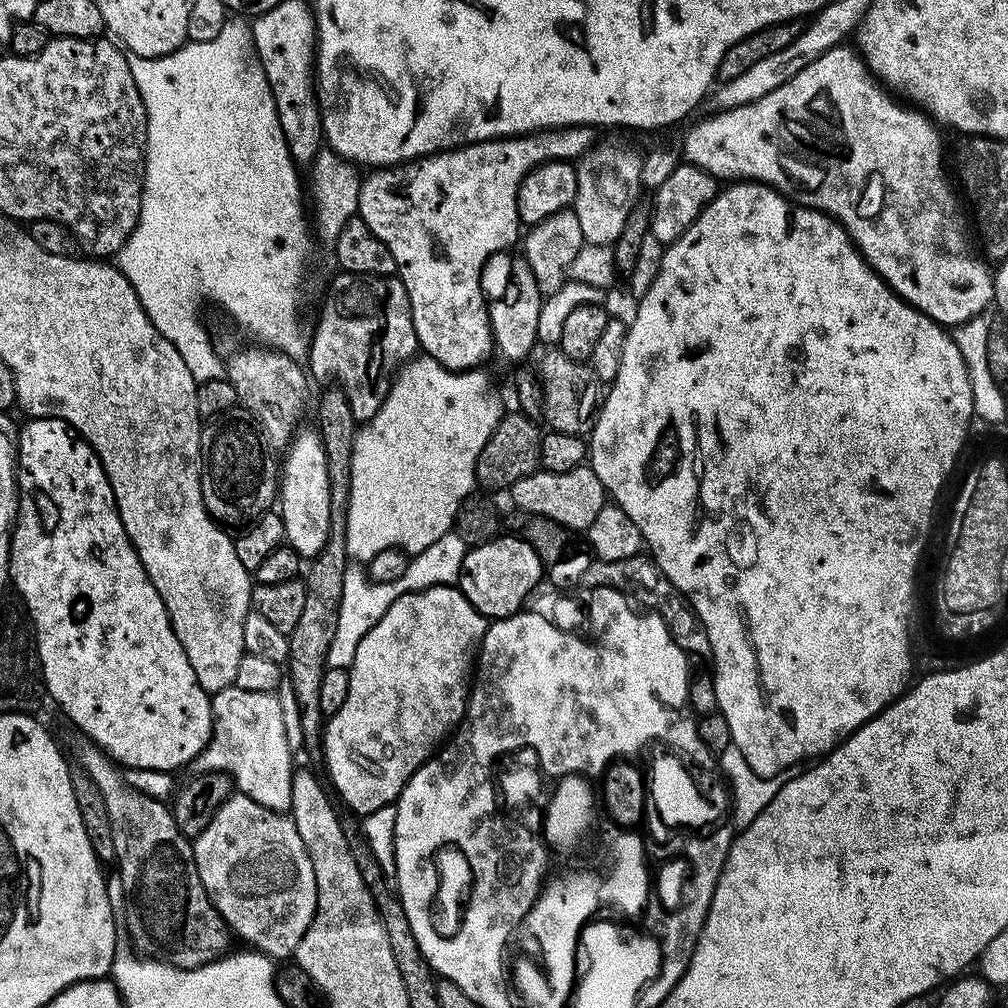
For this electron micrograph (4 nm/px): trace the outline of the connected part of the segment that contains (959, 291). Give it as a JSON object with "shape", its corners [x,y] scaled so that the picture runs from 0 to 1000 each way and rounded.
{"shape":[[[848,47],[824,48],[819,50],[819,54],[815,54],[815,58],[808,58],[808,62],[804,62],[804,65],[800,65],[793,73],[788,73],[788,77],[784,77],[784,81],[776,81],[776,85],[772,85],[772,89],[764,89],[764,93],[752,97],[752,101],[728,105],[718,110],[710,109],[707,110],[707,115],[692,120],[679,135],[678,158],[682,162],[692,165],[697,171],[709,175],[711,180],[760,183],[769,190],[781,194],[787,202],[793,205],[807,206],[809,210],[818,210],[820,214],[830,218],[841,229],[841,234],[849,243],[850,250],[881,281],[882,286],[894,298],[904,302],[915,313],[922,313],[927,320],[934,323],[956,321],[958,318],[973,313],[979,302],[985,301],[984,276],[986,270],[975,257],[968,258],[963,244],[960,243],[960,230],[956,227],[956,214],[952,211],[952,202],[948,199],[947,192],[944,191],[945,180],[942,175],[942,180],[940,180],[940,175],[937,172],[937,143],[933,140],[934,128],[930,126],[924,115],[900,102],[897,104],[892,103],[892,101],[897,102],[890,98],[884,90],[875,86],[873,80],[865,74],[861,64],[857,63],[857,57]]]}

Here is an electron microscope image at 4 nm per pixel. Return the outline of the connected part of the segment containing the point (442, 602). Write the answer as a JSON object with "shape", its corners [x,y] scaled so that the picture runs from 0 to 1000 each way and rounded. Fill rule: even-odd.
{"shape":[[[434,581],[424,583],[418,587],[404,587],[402,591],[396,591],[383,605],[380,613],[375,615],[373,620],[361,630],[359,637],[355,637],[355,645],[351,649],[349,658],[345,663],[345,688],[343,688],[343,696],[339,696],[339,704],[331,707],[319,722],[321,762],[325,765],[325,770],[329,773],[330,780],[333,781],[334,787],[332,786],[332,789],[334,791],[337,789],[341,793],[341,798],[345,801],[345,804],[352,807],[354,811],[360,812],[371,805],[379,804],[380,801],[392,799],[398,784],[401,783],[401,777],[405,775],[405,771],[412,768],[414,762],[418,762],[422,754],[430,749],[431,743],[434,741],[433,730],[441,729],[440,731],[443,731],[459,714],[460,703],[466,686],[466,672],[470,667],[469,660],[466,661],[466,654],[468,656],[471,654],[476,640],[480,637],[480,630],[484,621],[485,616],[482,614],[479,606],[471,603],[461,593],[455,582]]]}

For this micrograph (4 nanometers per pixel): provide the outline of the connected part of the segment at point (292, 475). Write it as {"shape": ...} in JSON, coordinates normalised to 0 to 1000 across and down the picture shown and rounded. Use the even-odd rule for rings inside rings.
{"shape":[[[295,428],[284,445],[286,453],[282,456],[282,464],[280,460],[280,471],[276,476],[276,507],[278,513],[282,515],[282,530],[285,539],[299,554],[309,554],[315,551],[325,537],[329,526],[329,515],[327,514],[329,499],[327,498],[327,474],[323,462],[323,450],[317,438],[316,428],[302,428]]]}

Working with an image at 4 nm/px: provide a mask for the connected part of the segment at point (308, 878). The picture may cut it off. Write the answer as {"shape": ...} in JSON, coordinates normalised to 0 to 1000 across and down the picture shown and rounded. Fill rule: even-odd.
{"shape":[[[230,788],[211,807],[204,821],[193,830],[192,837],[192,864],[198,869],[211,900],[225,920],[234,929],[236,927],[240,932],[247,933],[251,941],[267,949],[289,949],[313,907],[312,859],[289,809],[262,802],[248,791]]]}

